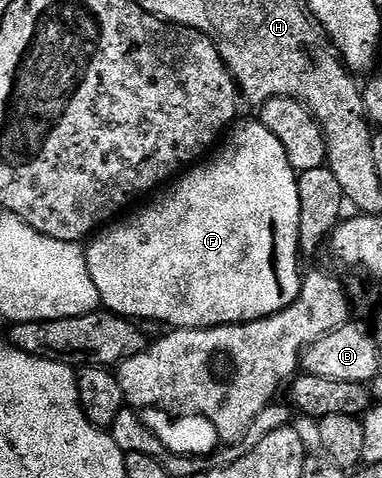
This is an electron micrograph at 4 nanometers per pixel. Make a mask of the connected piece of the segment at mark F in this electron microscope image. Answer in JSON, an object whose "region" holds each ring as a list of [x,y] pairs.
{"region":[[[251,119],[244,125],[238,125],[236,124],[222,138],[221,144],[214,150],[213,155],[186,170],[174,183],[168,184],[154,198],[156,201],[152,205],[147,205],[144,209],[136,208],[134,210],[136,213],[132,217],[124,216],[122,219],[108,224],[90,242],[92,245],[86,246],[89,275],[93,279],[93,287],[97,287],[104,310],[118,313],[121,317],[132,319],[144,317],[147,321],[164,321],[167,327],[176,329],[212,329],[218,325],[241,325],[245,321],[260,321],[263,317],[279,313],[298,299],[301,284],[301,272],[299,273],[301,254],[298,239],[298,176],[285,155],[285,147],[281,147],[281,142],[274,137],[273,131],[269,131],[269,127],[262,125],[258,119]]]}

